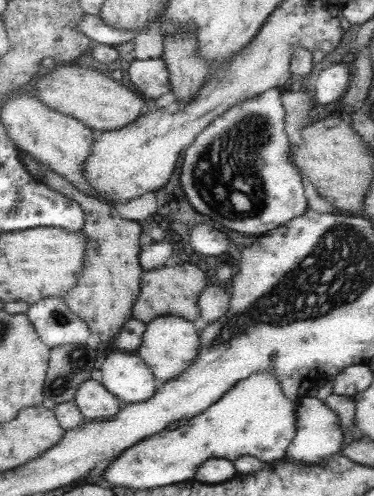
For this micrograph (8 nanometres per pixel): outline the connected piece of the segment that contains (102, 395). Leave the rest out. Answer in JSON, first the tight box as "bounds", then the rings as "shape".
{"bounds":[74,378,125,420],"shape":[[[92,378],[82,382],[74,401],[78,404],[80,413],[89,420],[110,419],[118,414],[125,404]]]}

